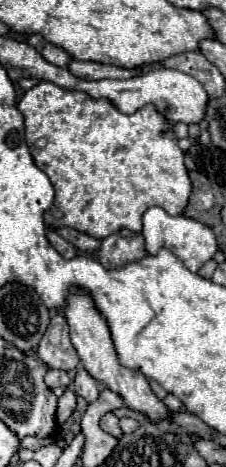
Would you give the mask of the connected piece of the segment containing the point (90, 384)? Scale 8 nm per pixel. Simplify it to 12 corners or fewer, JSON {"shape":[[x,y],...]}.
{"shape":[[83,368],[77,370],[75,394],[87,402],[99,398],[97,382]]}

